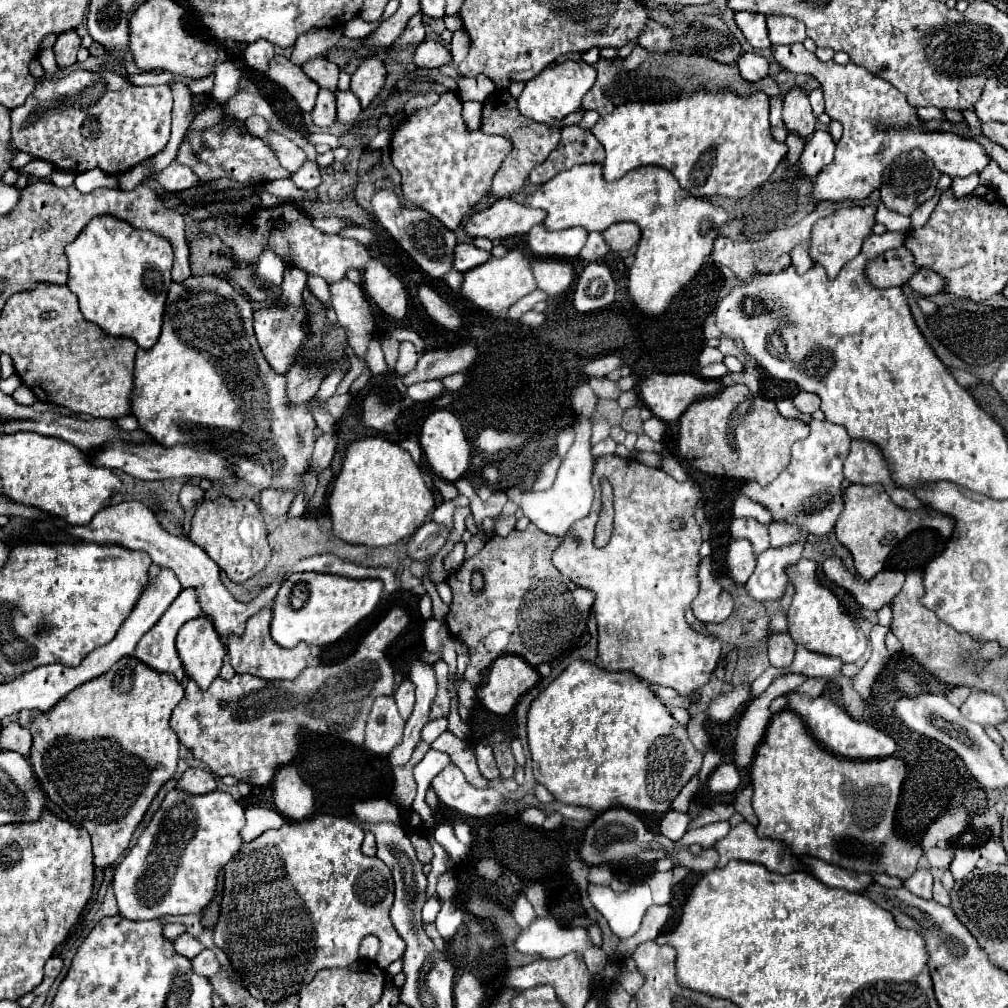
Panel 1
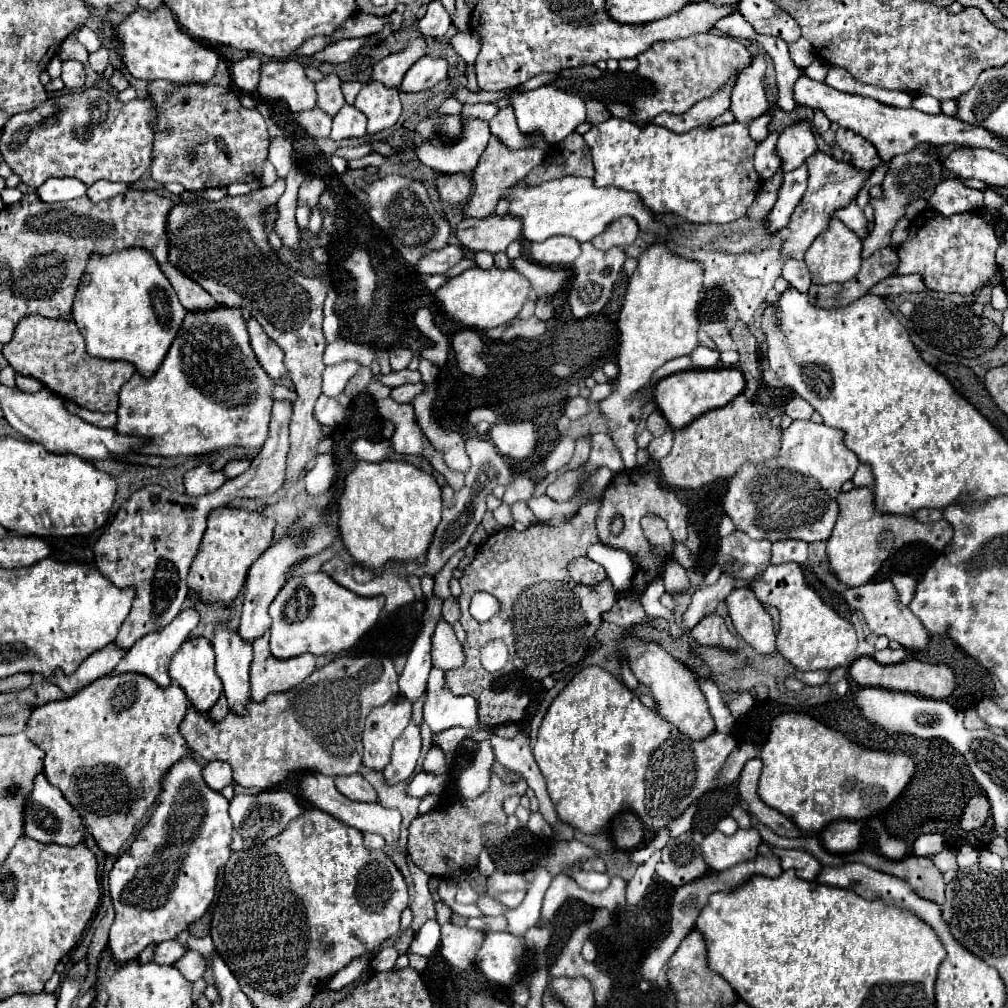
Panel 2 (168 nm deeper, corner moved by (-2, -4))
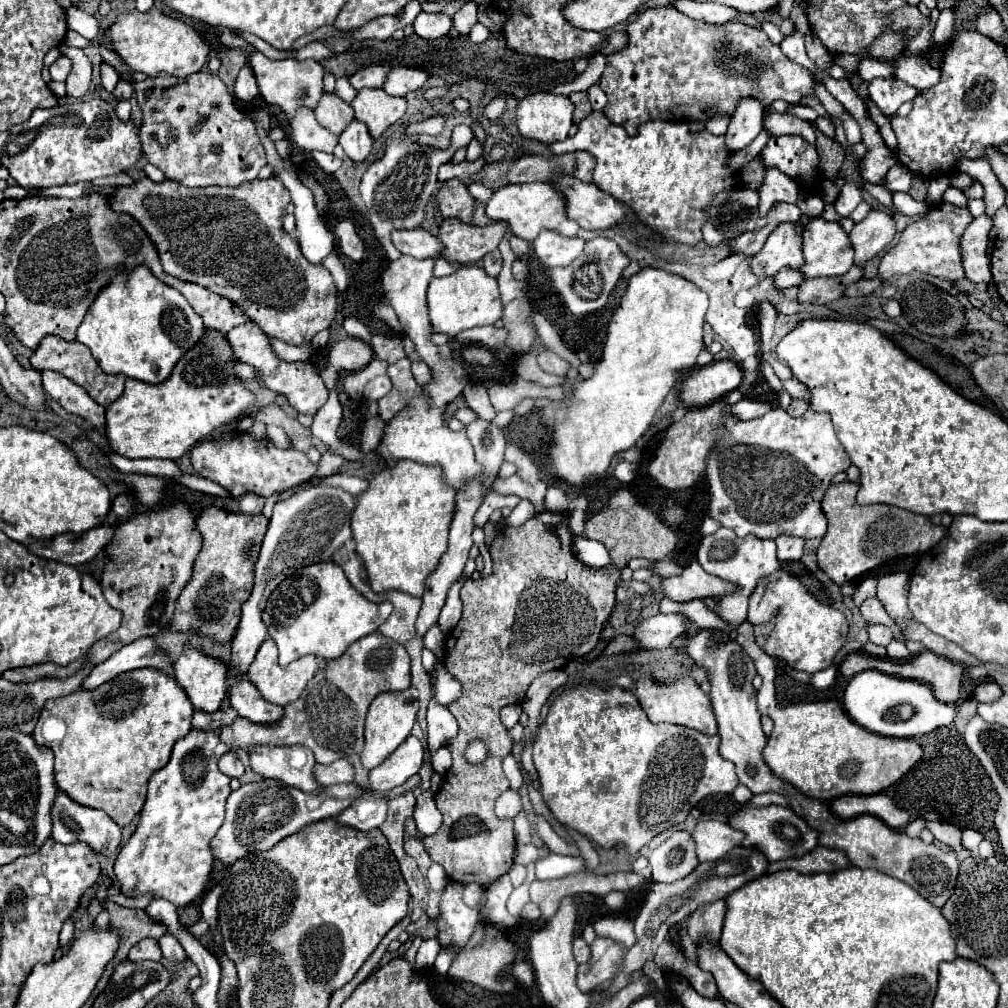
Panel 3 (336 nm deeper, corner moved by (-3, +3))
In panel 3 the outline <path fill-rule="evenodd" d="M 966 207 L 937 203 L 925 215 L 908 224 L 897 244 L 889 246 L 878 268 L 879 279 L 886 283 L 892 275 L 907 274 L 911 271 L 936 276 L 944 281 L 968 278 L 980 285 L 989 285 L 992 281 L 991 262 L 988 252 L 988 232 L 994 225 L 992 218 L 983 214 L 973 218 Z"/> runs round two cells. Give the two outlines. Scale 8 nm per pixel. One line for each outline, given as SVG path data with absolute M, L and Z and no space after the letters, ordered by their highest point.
M937 203L925 215L916 218L908 224L897 244L889 246L883 255L878 268L879 279L886 283L892 275L907 274L911 271L922 272L936 276L944 281L955 281L965 277L960 256L960 241L965 229L973 221L966 207L952 206L947 203Z
M983 214L974 218L966 227L960 241L960 256L964 268L964 278L980 285L992 281L991 262L988 252L988 232L994 225L992 218Z

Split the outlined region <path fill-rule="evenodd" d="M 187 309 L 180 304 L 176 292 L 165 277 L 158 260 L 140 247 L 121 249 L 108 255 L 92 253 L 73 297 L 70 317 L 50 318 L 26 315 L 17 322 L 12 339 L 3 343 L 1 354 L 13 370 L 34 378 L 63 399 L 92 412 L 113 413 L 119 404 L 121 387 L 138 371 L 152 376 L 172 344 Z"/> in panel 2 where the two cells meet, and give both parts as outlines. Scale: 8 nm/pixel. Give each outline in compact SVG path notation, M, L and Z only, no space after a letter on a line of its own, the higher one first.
M130 247L108 255L92 253L75 291L70 317L76 322L90 355L108 360L127 361L132 363L141 375L152 376L180 330L186 311L187 309L180 304L170 280L165 277L158 260L145 249Z
M26 315L17 322L12 339L3 343L1 354L13 370L34 378L63 399L92 412L113 413L119 404L121 387L131 379L136 368L124 360L93 357L71 317L50 318L44 315Z

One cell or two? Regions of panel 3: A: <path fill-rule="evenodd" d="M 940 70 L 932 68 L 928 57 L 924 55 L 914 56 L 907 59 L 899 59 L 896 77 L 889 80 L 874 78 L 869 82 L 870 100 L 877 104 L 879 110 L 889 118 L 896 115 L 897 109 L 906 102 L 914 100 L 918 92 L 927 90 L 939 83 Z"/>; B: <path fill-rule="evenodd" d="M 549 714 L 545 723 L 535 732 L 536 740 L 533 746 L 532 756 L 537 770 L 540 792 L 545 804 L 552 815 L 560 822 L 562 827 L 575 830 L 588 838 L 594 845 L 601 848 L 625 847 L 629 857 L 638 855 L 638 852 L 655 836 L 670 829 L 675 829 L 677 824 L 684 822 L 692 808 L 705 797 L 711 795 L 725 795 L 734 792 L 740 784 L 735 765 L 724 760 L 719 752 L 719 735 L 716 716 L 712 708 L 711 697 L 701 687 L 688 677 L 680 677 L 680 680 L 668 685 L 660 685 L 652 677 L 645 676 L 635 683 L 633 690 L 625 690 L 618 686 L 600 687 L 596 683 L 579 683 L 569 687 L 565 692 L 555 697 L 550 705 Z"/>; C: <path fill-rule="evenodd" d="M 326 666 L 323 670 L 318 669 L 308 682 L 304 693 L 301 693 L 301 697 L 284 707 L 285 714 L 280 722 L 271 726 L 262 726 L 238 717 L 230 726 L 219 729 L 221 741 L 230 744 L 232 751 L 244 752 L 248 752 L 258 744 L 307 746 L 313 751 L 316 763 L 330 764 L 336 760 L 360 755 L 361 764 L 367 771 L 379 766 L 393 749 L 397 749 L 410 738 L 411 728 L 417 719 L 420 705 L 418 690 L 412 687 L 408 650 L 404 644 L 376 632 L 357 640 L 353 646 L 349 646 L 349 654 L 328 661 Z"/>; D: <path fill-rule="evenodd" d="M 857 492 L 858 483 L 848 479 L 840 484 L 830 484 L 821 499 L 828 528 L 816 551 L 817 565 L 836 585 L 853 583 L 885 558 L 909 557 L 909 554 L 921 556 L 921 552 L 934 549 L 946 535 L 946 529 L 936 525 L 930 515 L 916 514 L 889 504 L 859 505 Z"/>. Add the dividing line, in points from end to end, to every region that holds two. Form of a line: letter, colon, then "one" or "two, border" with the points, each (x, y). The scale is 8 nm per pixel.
A: two, border (896, 77), (908, 82), (919, 91)
B: two, border (633, 690), (641, 709), (652, 722), (677, 723), (708, 735), (717, 735)
C: two, border (411, 687), (402, 690), (383, 691), (370, 702), (363, 724), (363, 744), (360, 754)
D: one

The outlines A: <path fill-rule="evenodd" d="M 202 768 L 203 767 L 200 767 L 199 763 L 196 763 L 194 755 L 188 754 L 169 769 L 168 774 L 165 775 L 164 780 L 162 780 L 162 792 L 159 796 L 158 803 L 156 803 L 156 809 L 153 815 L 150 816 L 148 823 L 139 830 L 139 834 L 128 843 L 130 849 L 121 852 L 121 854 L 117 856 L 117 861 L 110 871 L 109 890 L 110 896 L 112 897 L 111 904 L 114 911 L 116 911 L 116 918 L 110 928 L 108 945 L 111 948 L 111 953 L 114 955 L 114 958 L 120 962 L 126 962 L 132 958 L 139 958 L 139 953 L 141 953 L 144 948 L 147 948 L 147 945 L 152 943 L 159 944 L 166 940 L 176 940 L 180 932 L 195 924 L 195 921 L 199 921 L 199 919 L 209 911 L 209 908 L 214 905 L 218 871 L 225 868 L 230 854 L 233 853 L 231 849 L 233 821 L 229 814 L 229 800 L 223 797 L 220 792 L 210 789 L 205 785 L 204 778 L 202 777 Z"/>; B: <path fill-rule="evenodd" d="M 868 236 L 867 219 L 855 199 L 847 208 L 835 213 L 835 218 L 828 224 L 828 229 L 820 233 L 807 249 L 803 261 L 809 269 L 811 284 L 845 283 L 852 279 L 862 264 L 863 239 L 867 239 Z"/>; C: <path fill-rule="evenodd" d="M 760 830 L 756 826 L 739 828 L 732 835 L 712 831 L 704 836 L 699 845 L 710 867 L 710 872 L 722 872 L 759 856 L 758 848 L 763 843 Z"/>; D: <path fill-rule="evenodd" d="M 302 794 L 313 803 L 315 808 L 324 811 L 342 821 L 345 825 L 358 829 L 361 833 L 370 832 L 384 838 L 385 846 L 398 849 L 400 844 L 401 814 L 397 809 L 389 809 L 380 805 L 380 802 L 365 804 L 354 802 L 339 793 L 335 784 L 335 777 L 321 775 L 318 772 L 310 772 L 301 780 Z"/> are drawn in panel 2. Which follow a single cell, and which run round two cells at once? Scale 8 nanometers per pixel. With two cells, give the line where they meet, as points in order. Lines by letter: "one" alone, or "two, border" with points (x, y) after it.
A: one
B: two, border (835, 218), (839, 218), (862, 240)
C: one
D: one

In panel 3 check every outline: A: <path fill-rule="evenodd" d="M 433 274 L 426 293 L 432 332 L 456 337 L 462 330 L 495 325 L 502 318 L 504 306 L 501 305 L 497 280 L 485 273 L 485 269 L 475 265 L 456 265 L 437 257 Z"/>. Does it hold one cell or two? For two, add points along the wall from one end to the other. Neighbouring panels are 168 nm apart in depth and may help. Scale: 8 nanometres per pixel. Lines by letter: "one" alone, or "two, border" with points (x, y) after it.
A: two, border (460, 265), (447, 275), (434, 277)

